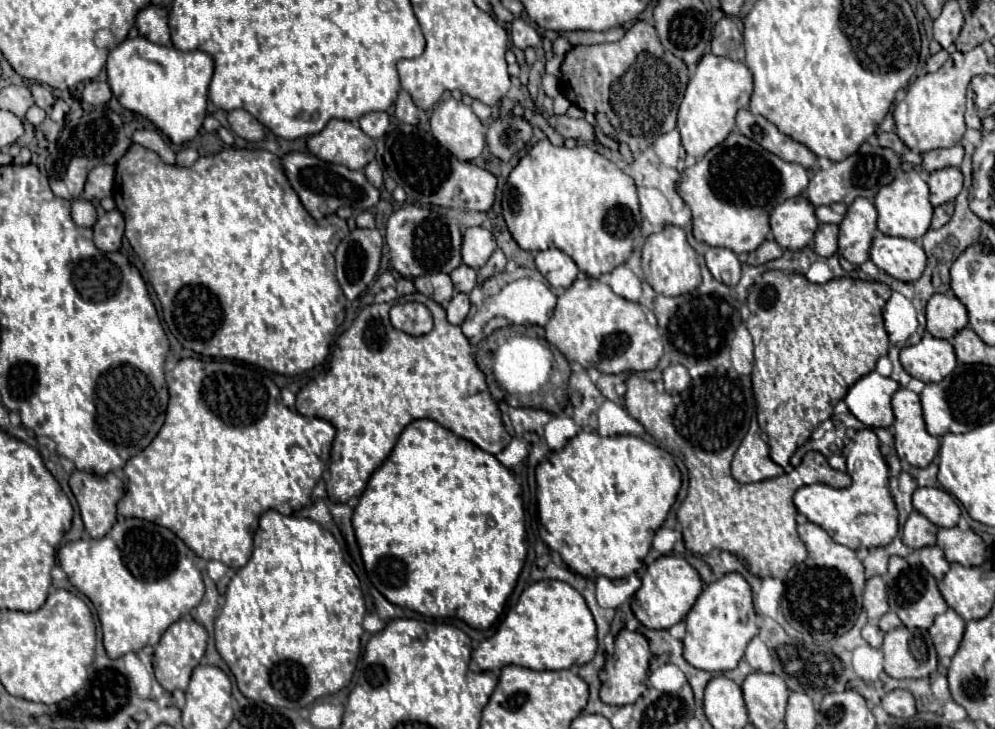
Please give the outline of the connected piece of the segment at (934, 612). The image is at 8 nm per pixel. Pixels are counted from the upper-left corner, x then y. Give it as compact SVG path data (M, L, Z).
M893 556L889 560L889 572L883 576L883 580L887 582L889 588L889 606L891 610L901 618L901 622L909 628L909 630L927 630L935 616L943 614L949 606L943 600L943 596L937 590L937 582L935 578L921 566L911 566L905 558L897 558Z

